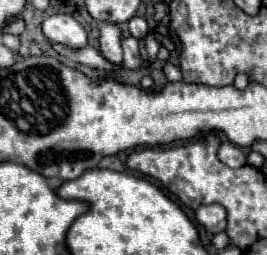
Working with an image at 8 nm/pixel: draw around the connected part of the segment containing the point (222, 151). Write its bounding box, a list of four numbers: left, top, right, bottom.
[217,143,245,167]

